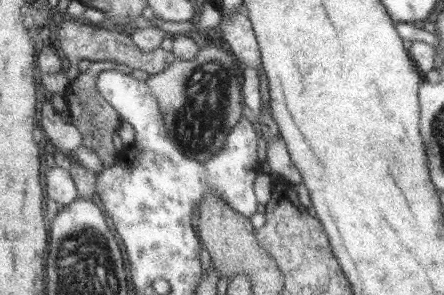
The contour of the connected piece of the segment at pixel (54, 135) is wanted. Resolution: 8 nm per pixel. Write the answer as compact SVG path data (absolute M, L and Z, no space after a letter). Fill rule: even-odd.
M45 96L41 108L41 127L45 130L49 141L56 147L57 153L71 156L82 145L81 132L55 111L51 101Z

